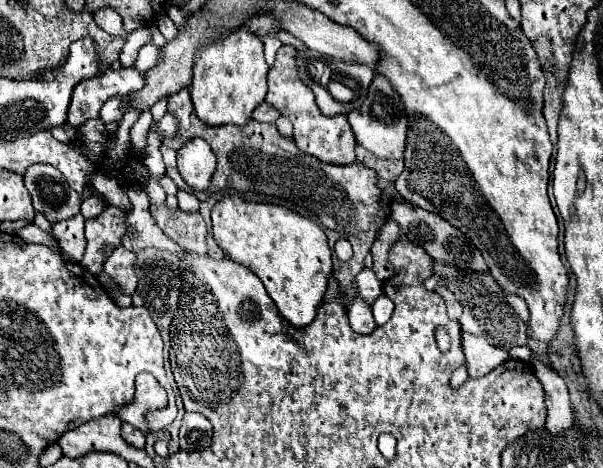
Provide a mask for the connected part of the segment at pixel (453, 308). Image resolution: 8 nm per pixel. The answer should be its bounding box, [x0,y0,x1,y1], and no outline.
[442,290,462,320]

